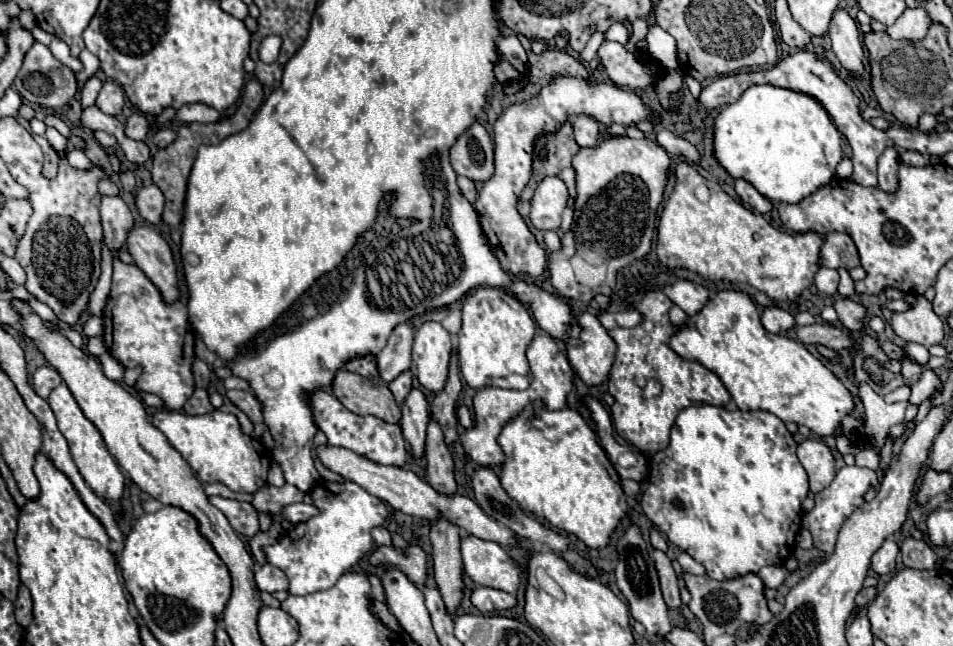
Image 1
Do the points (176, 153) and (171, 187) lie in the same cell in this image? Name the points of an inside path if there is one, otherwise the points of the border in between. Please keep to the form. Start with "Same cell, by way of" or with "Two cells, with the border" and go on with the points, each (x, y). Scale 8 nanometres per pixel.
Same cell, by way of (174, 170)

